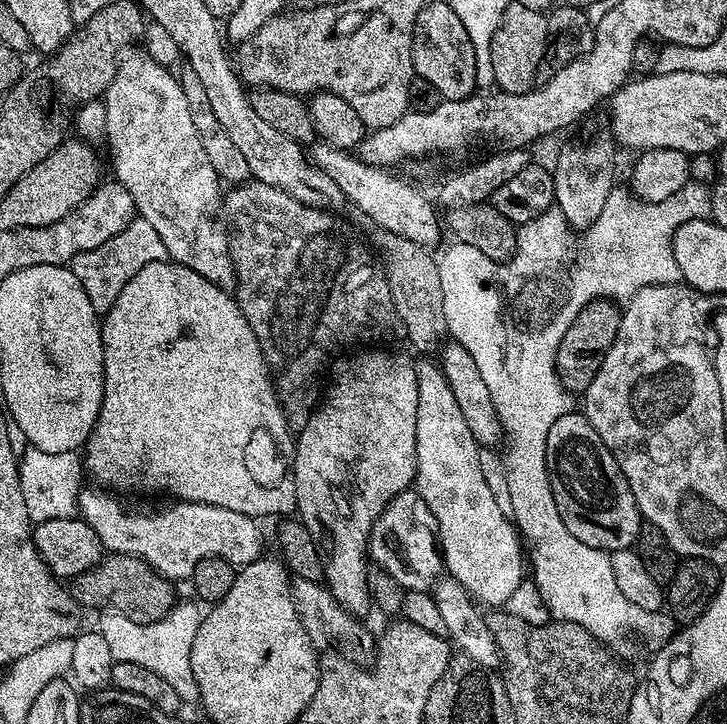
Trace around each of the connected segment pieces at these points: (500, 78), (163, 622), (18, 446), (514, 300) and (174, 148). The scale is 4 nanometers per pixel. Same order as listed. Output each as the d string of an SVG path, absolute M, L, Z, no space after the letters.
M509 2L502 14L502 22L498 22L498 30L494 30L494 42L490 50L490 58L494 66L495 87L510 94L526 94L536 87L540 72L540 63L544 60L544 51L548 48L548 20L544 12L530 10L529 7Z
M177 603L162 619L149 624L139 624L114 611L106 612L99 624L96 624L97 631L107 641L115 662L138 662L138 666L154 670L154 674L159 674L164 681L170 682L184 706L195 705L200 698L198 682L194 682L194 670L190 666L190 650L194 634L198 634L202 612L195 608L195 603L192 604Z
M9 427L10 446L20 454L19 485L22 486L22 498L25 499L27 516L34 524L42 521L54 521L57 518L74 518L78 512L77 498L82 487L82 460L77 451L66 454L48 454L46 451L29 447L22 430Z
M690 182L686 185L683 192L666 198L666 202L646 204L643 202L634 202L634 197L627 187L620 188L620 186L616 186L613 187L610 198L606 198L606 206L602 206L602 214L598 214L598 218L594 218L591 226L583 229L579 234L569 228L566 218L561 214L560 209L553 206L549 208L548 211L543 212L538 218L534 218L530 222L526 222L517 227L516 253L514 253L512 259L507 262L486 258L482 254L482 250L474 250L474 246L466 246L459 242L452 242L452 245L450 245L441 256L438 256L436 260L438 279L442 281L442 306L446 314L448 336L451 337L455 343L466 346L466 350L470 352L470 358L474 358L474 366L478 366L478 374L482 374L482 379L486 382L486 386L490 390L490 398L494 398L494 410L498 412L498 418L504 427L506 445L508 444L508 454L506 453L503 457L503 461L506 470L507 485L510 486L511 501L514 504L514 512L511 519L514 521L523 543L530 553L531 579L536 581L538 590L542 594L542 602L546 602L548 615L552 620L565 620L566 622L574 622L578 626L582 626L591 636L595 636L601 644L607 646L616 654L631 650L632 635L636 635L640 640L645 640L650 646L649 649L655 650L667 640L672 639L674 633L677 631L678 624L667 611L661 610L655 612L654 610L642 610L642 606L634 606L634 602L630 602L630 598L626 598L626 594L622 594L622 590L618 590L618 582L614 582L614 568L612 566L611 555L600 548L586 546L582 542L578 542L578 538L574 538L574 534L570 534L570 530L566 530L566 526L558 514L558 506L554 502L554 494L550 486L550 476L546 470L546 434L550 434L550 426L554 426L554 422L558 422L558 418L562 418L568 412L573 411L574 404L571 404L568 400L548 400L548 372L550 376L550 369L556 363L556 351L562 342L562 338L566 334L566 330L570 326L570 322L574 322L574 318L578 318L578 314L591 300L607 298L617 302L626 302L631 296L638 294L638 290L642 290L646 286L675 284L681 279L678 262L674 258L672 239L674 238L674 234L686 222L701 219L700 199L702 199L703 196L705 199L705 185Z
M146 54L139 55L125 55L117 63L114 82L110 82L102 97L106 110L106 144L112 147L115 179L128 191L130 198L134 198L139 219L150 222L150 226L158 230L158 238L166 245L169 260L202 274L202 278L222 289L231 289L236 283L236 267L232 264L230 232L215 216L222 208L222 181L214 166L210 166L206 150L202 150L202 141L194 130L190 106L186 106L186 94L179 79Z

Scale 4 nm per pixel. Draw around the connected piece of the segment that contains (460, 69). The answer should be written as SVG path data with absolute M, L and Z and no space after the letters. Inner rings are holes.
M429 6L418 14L416 19L415 47L424 57L414 64L415 75L426 78L433 86L438 86L441 100L461 100L477 91L476 55L472 49L470 38L466 34L466 26L457 19L451 21L449 28L444 28L444 16L435 6Z

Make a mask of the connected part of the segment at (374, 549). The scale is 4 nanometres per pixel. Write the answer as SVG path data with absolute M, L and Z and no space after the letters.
M409 490L398 494L382 510L382 514L374 522L372 533L368 539L368 554L373 565L379 566L390 574L406 590L428 590L442 576L442 553L438 547L438 537L434 531L434 521L426 502L419 492Z

